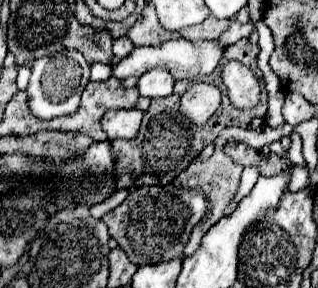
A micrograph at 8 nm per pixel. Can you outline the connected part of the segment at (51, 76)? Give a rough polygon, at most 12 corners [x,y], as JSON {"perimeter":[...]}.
{"perimeter":[[79,51],[35,61],[27,87],[37,119],[73,115],[89,83]]}

